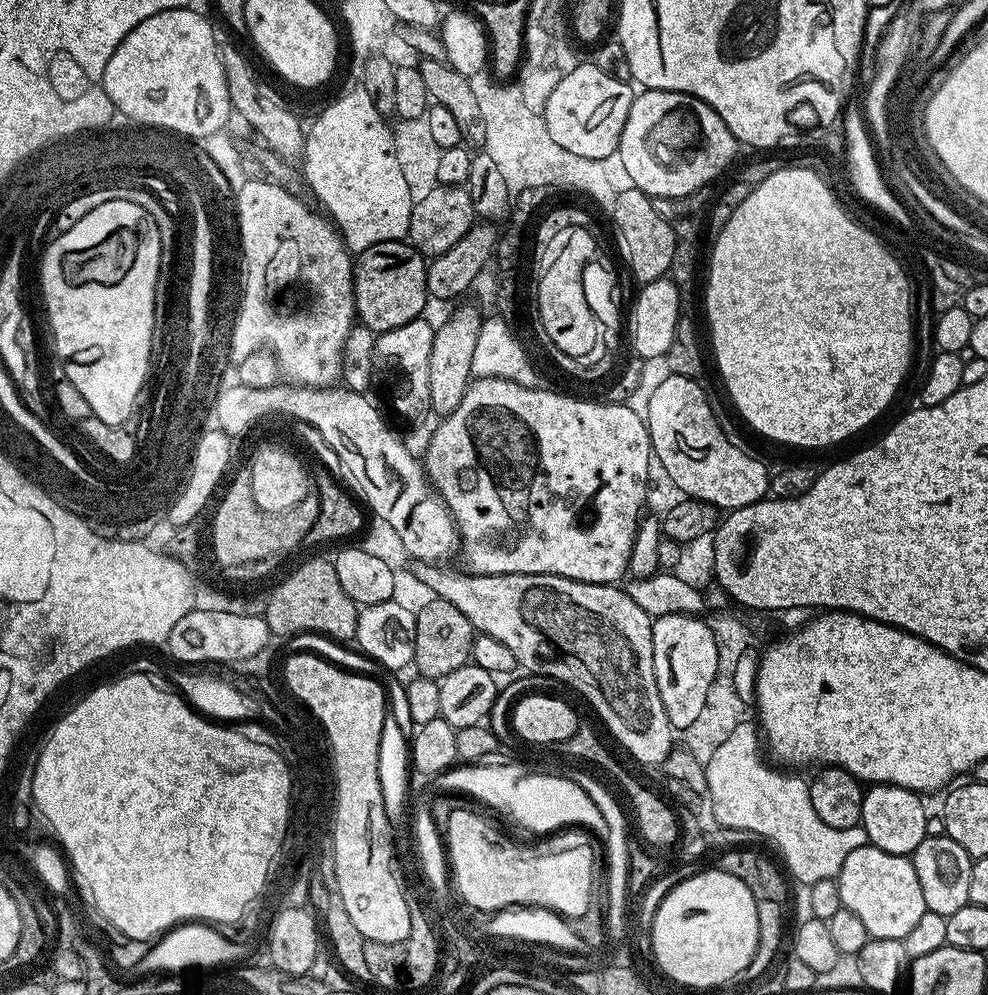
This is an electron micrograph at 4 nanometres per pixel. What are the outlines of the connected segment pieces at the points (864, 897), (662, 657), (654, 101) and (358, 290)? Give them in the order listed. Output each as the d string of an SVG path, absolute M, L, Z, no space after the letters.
M871 846L853 850L846 862L842 862L842 870L835 882L840 891L841 905L858 916L869 937L874 940L904 940L906 934L910 934L910 929L918 922L918 918L922 918L922 914L928 911L926 898L922 898L918 874L914 874L914 866L907 856L890 854L886 850Z
M681 612L657 616L652 622L652 641L662 706L666 706L673 729L683 730L690 726L690 722L695 722L698 714L702 714L706 694L710 694L710 686L718 670L718 646L714 642L711 623L700 616L683 616Z
M650 88L640 90L632 97L630 114L622 130L618 158L633 179L634 188L641 188L647 196L690 195L700 187L711 185L728 168L736 156L738 141L730 134L726 122L706 102L681 92L667 92Z
M407 239L380 242L355 257L352 289L359 323L379 334L398 330L406 322L419 320L429 298L427 270L429 261Z

